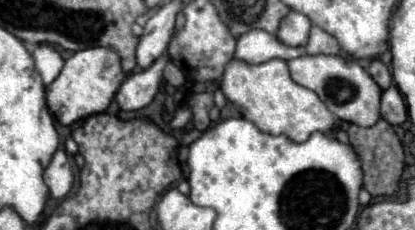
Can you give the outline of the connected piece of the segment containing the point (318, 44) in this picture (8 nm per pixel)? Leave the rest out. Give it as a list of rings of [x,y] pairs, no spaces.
[[[312,26],[310,30],[310,40],[306,44],[306,54],[314,56],[314,54],[338,54],[340,46],[336,42],[334,36],[330,36],[328,32],[324,32],[318,26]]]

